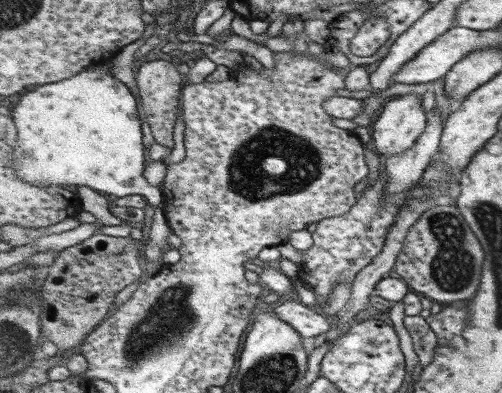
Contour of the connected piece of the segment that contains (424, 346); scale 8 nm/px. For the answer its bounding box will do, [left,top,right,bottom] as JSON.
[404,315,438,368]

